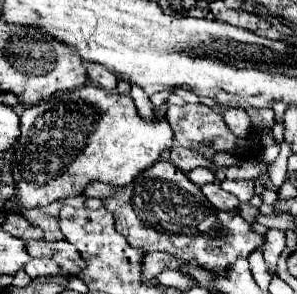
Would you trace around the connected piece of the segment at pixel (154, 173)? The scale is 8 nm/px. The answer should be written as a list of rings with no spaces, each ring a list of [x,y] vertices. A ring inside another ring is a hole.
[[[157,161],[153,167],[143,171],[139,177],[135,177],[133,183],[119,189],[115,195],[105,199],[105,207],[115,215],[115,229],[127,239],[131,247],[141,247],[143,251],[167,251],[175,255],[181,261],[195,259],[203,269],[207,271],[225,271],[237,257],[249,257],[251,251],[263,245],[263,237],[255,231],[251,231],[249,223],[239,217],[231,215],[227,211],[213,209],[201,189],[187,179],[187,175],[177,169],[171,161]]]

